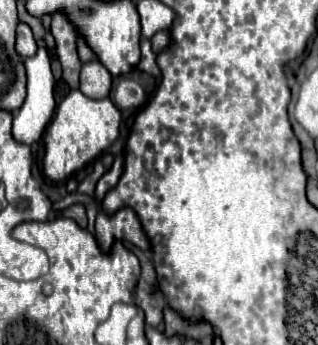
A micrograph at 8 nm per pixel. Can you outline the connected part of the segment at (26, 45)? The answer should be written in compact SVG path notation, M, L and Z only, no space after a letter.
M22 22L16 28L16 52L22 58L28 58L28 54L36 54L36 40L32 36L32 30Z

